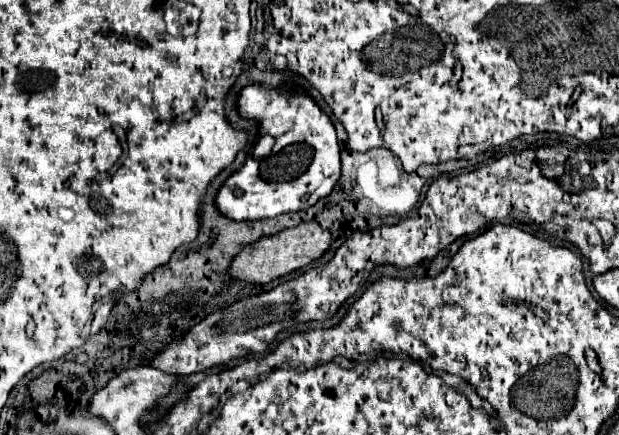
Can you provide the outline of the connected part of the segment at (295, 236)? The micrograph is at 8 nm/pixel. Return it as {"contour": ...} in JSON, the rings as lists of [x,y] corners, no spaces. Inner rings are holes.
{"contour":[[[304,222],[300,226],[288,228],[286,232],[278,232],[274,236],[266,236],[258,240],[258,244],[250,244],[250,248],[244,248],[240,256],[234,258],[230,274],[234,278],[246,280],[246,282],[256,282],[256,284],[268,284],[280,276],[286,276],[294,270],[300,270],[308,266],[310,262],[318,260],[320,256],[326,254],[326,250],[332,244],[332,234],[330,230],[324,230],[318,222]]]}

